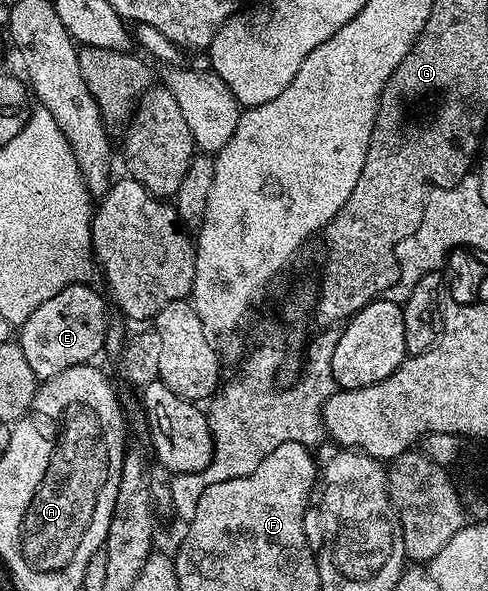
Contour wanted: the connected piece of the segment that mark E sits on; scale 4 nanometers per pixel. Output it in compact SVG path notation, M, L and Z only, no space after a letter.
M90 283L69 285L60 291L60 295L52 295L48 303L40 303L40 307L28 315L20 327L19 333L22 334L17 334L16 340L39 382L48 380L52 375L60 375L60 371L68 371L68 367L93 362L94 356L105 350L108 318L107 298L103 297Z

